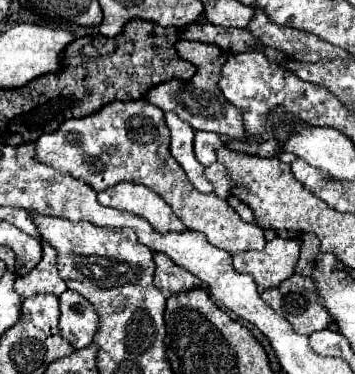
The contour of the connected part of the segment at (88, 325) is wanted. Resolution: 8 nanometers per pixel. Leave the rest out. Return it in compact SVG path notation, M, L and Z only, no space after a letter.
M67 289L59 297L61 317L59 317L59 329L61 335L75 347L85 349L93 343L95 333L99 331L99 315L91 301L87 301L83 295Z

